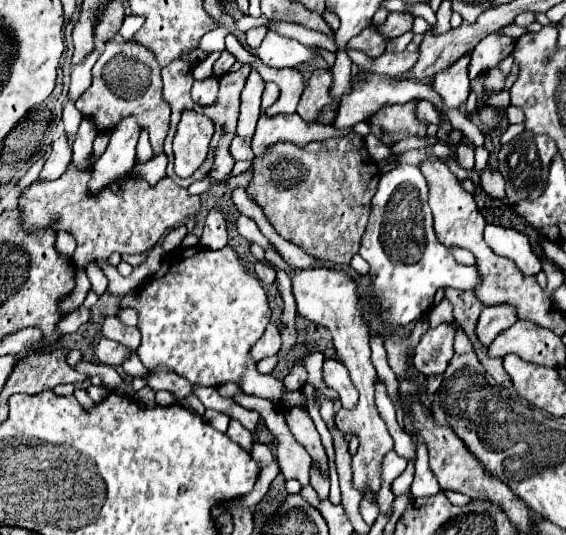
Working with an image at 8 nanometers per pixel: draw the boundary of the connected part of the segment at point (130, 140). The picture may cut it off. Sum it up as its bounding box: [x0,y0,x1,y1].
[89,115,139,191]

